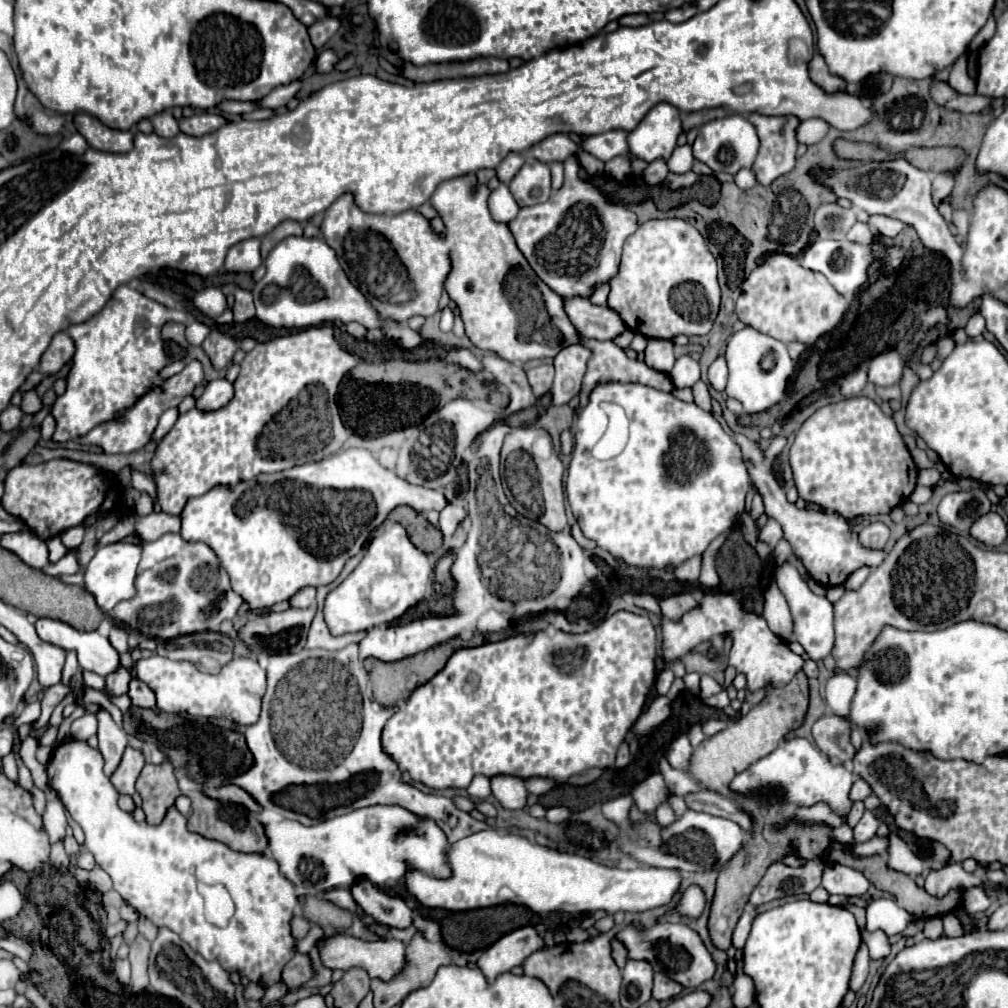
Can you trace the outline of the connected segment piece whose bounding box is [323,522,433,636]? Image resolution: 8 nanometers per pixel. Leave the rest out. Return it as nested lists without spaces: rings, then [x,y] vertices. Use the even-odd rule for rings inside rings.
[[[397,522],[385,524],[385,528],[369,542],[363,560],[357,568],[329,592],[325,600],[325,622],[333,636],[361,632],[385,622],[391,622],[405,614],[411,606],[423,602],[433,588],[433,564],[427,554],[417,550],[405,528]]]

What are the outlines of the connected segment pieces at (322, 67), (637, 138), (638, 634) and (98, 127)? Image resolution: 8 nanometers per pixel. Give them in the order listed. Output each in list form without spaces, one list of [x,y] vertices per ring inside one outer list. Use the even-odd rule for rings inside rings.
[[[331,48],[321,50],[315,60],[315,74],[329,74],[337,62],[339,62],[339,56],[335,54],[335,50],[331,50]]]
[[[657,104],[653,106],[647,116],[639,122],[639,126],[627,134],[627,142],[629,142],[629,150],[645,160],[645,162],[653,162],[653,160],[669,160],[673,148],[677,146],[677,138],[681,134],[681,112],[671,106],[671,104]]]
[[[625,610],[615,612],[603,624],[599,624],[597,628],[593,628],[585,634],[565,634],[559,630],[543,630],[537,634],[515,636],[515,638],[485,644],[479,648],[463,648],[463,650],[457,650],[449,658],[447,666],[431,682],[419,686],[407,698],[405,706],[387,722],[387,726],[383,728],[383,750],[403,770],[407,770],[413,780],[423,782],[425,786],[437,788],[437,790],[467,788],[475,774],[483,774],[487,778],[491,778],[495,774],[511,774],[511,776],[519,776],[523,780],[533,778],[533,776],[541,776],[541,778],[553,780],[555,784],[567,784],[573,776],[579,776],[579,774],[587,772],[589,768],[611,768],[613,766],[617,748],[621,746],[627,732],[633,728],[633,724],[637,722],[637,718],[641,716],[647,694],[655,684],[655,678],[657,678],[655,660],[657,660],[657,632],[655,632],[651,618],[637,616],[637,614],[631,614]]]
[[[77,114],[75,116],[77,130],[85,136],[91,148],[103,152],[129,152],[133,148],[133,132],[127,130],[113,130],[107,128],[99,118],[91,114]]]

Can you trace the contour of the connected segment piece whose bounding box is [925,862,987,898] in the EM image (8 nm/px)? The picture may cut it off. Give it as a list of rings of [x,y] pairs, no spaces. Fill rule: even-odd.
[[[955,862],[955,864],[943,866],[939,870],[931,870],[925,878],[925,890],[931,896],[943,898],[949,890],[967,890],[973,886],[981,886],[981,882],[987,882],[987,880],[965,872],[963,866]]]

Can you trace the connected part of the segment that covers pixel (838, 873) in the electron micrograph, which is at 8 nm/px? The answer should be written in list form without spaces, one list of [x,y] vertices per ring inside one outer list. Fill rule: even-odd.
[[[833,864],[833,866],[825,866],[821,886],[829,894],[837,894],[837,896],[863,896],[867,894],[871,884],[859,870]]]

